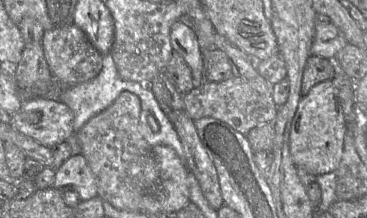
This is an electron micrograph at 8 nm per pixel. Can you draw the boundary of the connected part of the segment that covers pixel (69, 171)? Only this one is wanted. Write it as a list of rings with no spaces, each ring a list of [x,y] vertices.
[[[82,154],[72,155],[58,169],[52,188],[74,186],[81,201],[92,199],[97,195],[95,176]]]

